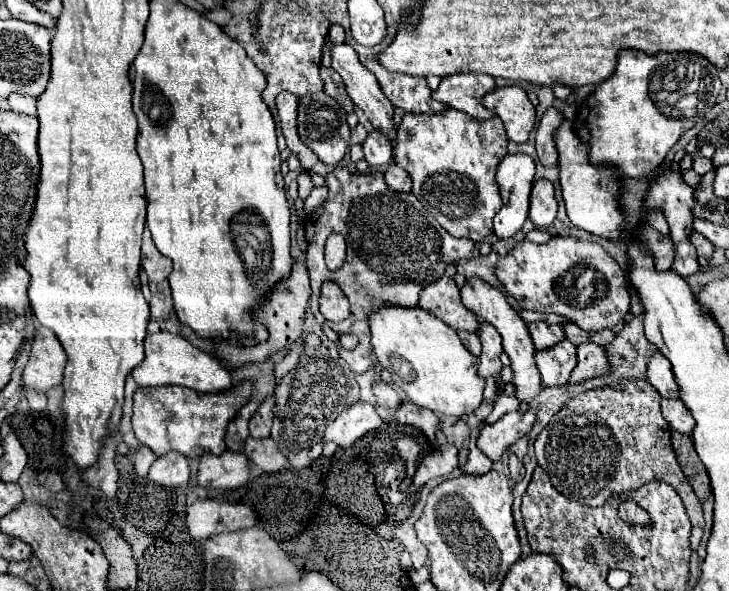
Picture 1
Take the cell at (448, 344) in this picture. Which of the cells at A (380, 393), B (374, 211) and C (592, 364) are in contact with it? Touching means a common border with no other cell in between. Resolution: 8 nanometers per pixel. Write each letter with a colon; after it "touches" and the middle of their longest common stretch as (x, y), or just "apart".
A: touches (398, 390)
B: touches (369, 327)
C: apart

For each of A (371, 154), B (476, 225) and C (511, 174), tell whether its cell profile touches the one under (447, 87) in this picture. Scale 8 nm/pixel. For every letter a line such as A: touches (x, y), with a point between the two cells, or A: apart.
A: apart
B: touches (471, 115)
C: apart

